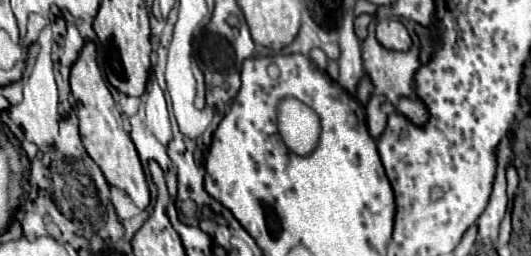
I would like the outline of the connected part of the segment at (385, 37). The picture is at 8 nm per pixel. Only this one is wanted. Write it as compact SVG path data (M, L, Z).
M385 18L377 24L377 38L385 48L391 50L409 50L413 46L407 28L395 18Z

